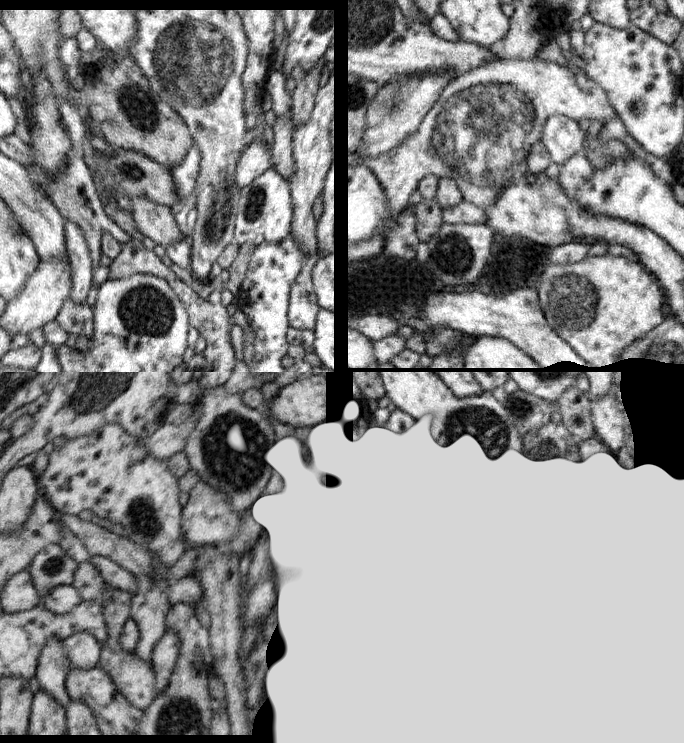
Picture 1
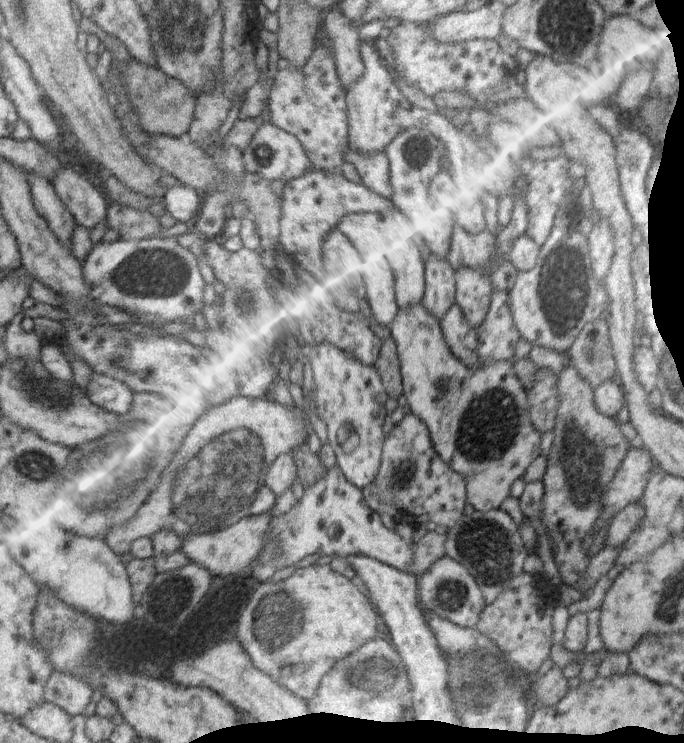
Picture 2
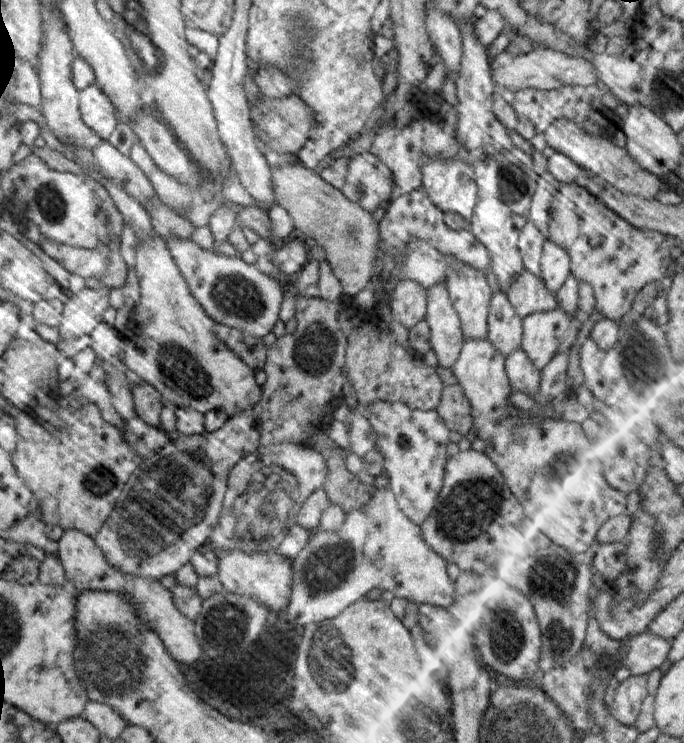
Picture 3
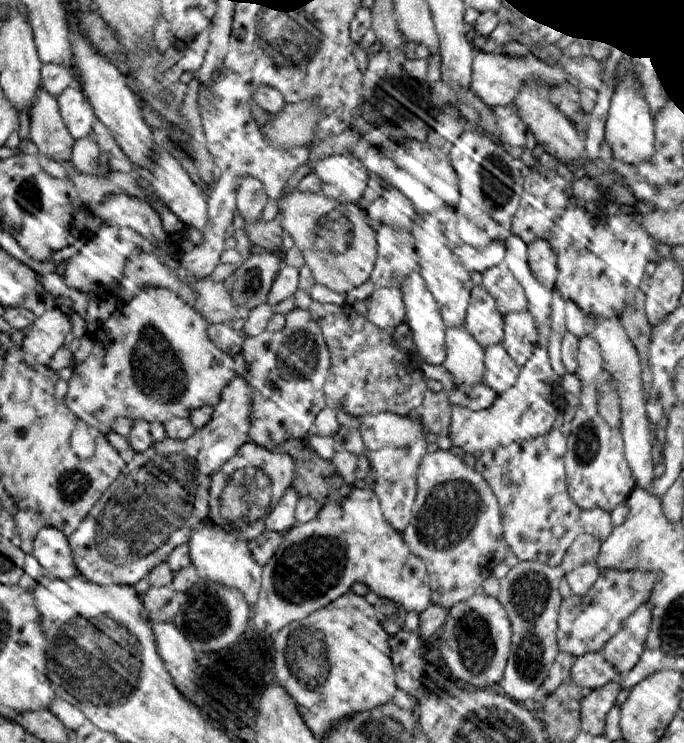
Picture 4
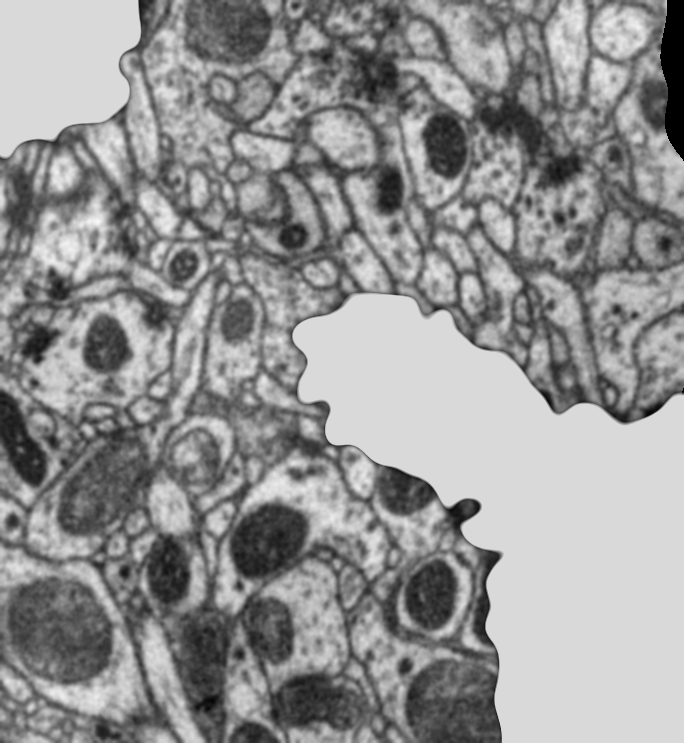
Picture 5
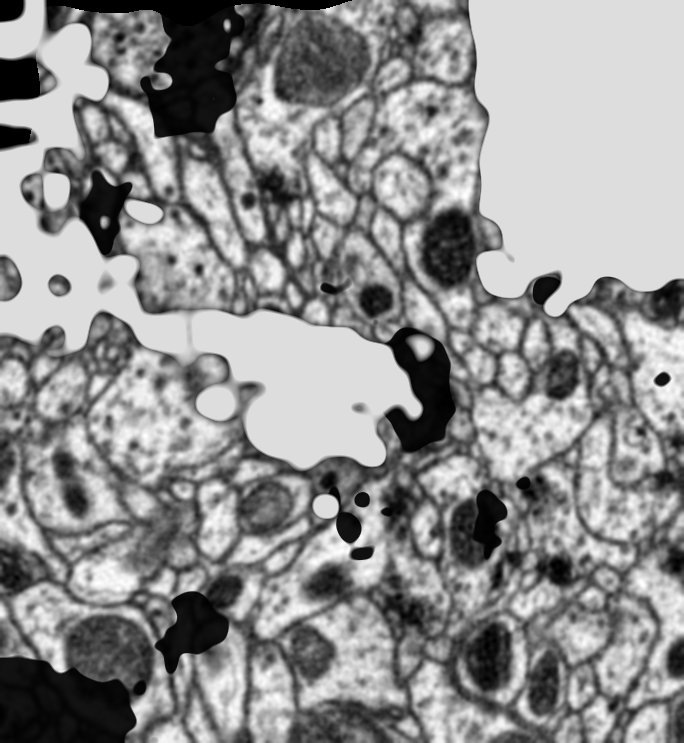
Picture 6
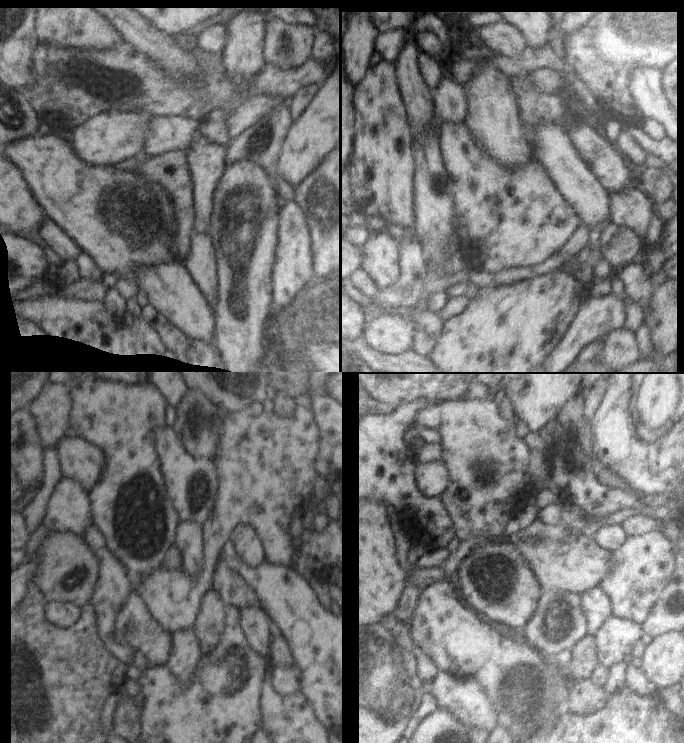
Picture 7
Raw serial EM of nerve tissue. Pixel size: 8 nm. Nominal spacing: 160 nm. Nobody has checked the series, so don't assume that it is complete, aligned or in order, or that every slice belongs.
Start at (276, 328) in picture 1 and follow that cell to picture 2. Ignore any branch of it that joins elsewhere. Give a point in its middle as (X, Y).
(315, 203)

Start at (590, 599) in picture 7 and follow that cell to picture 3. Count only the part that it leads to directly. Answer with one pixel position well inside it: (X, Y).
(648, 652)

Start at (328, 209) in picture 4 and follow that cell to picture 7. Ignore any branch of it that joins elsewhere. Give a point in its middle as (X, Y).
(67, 572)

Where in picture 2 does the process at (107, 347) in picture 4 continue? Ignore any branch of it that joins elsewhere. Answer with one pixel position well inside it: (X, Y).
(152, 365)

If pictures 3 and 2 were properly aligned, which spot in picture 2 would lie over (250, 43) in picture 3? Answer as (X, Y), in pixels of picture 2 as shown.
(140, 29)

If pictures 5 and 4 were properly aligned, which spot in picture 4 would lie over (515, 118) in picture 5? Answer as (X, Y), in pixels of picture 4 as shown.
(575, 156)

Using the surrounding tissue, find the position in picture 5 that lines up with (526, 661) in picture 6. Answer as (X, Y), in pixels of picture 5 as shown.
(473, 593)

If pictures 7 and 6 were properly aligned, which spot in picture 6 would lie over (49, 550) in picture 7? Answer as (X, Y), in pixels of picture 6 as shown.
(364, 266)

